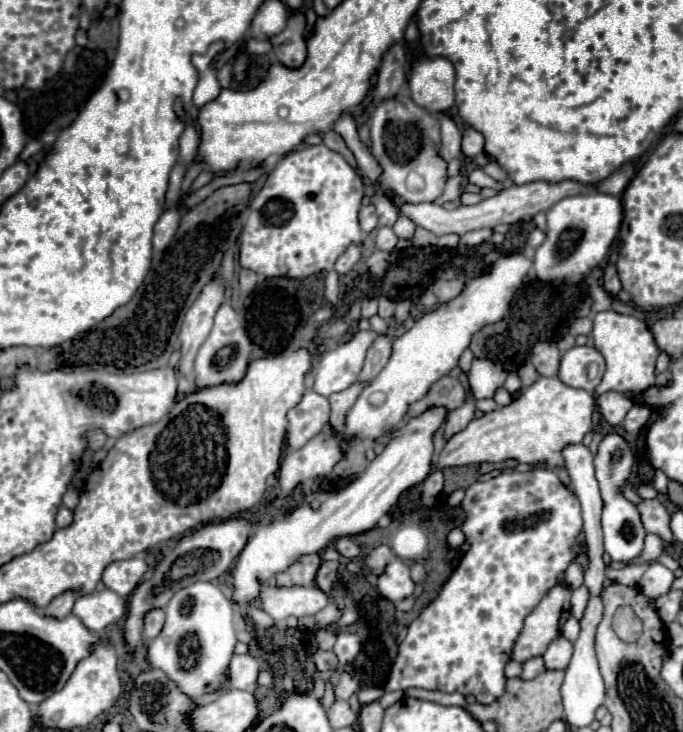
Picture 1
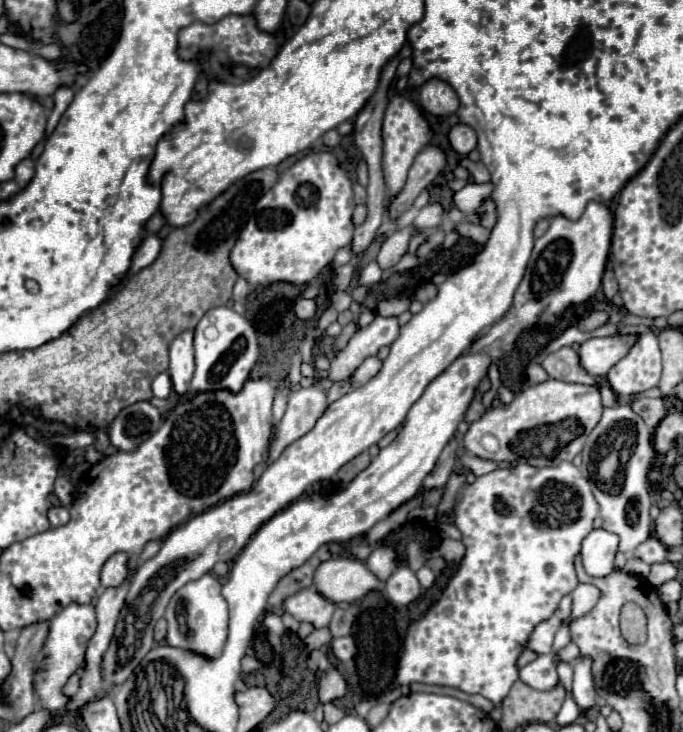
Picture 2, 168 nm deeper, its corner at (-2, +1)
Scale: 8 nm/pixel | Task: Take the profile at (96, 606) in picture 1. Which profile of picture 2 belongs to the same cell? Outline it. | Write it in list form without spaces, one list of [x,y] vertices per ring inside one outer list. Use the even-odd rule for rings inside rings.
[[[71,603],[69,607],[65,607],[61,613],[57,613],[51,619],[49,637],[45,641],[45,647],[43,647],[45,659],[39,663],[39,671],[35,673],[35,689],[37,689],[39,703],[43,709],[61,711],[67,705],[67,697],[61,693],[61,689],[63,689],[65,681],[69,679],[69,675],[85,663],[83,653],[85,653],[87,643],[93,637],[95,629],[97,629],[97,617],[95,617],[93,605]]]

